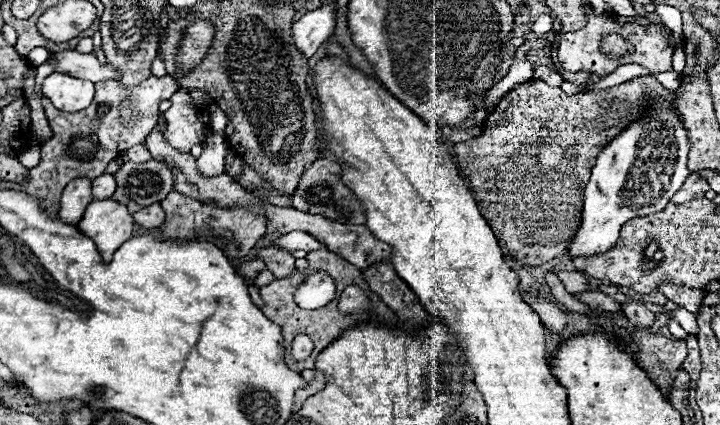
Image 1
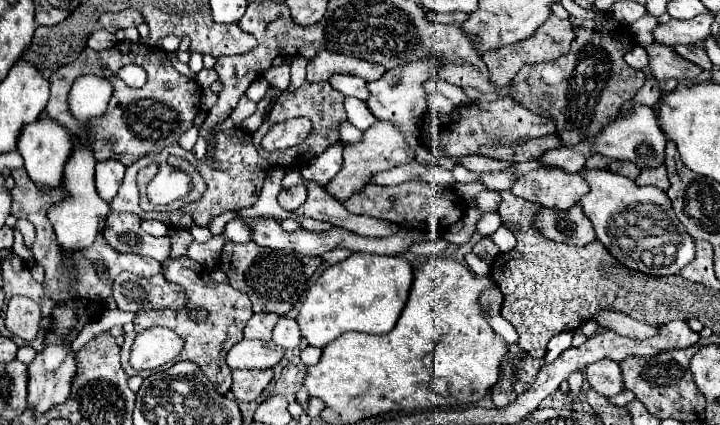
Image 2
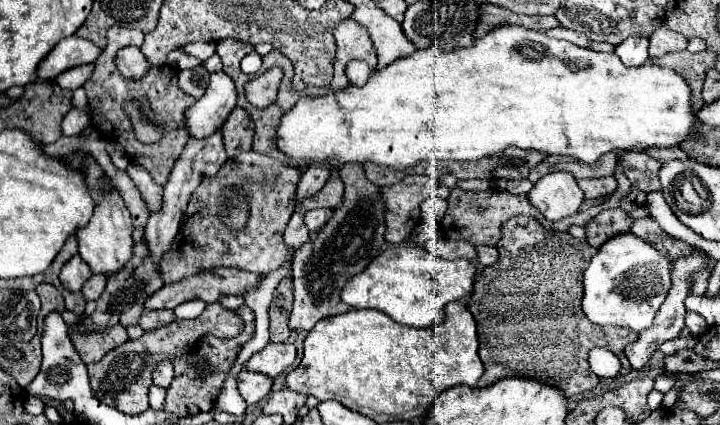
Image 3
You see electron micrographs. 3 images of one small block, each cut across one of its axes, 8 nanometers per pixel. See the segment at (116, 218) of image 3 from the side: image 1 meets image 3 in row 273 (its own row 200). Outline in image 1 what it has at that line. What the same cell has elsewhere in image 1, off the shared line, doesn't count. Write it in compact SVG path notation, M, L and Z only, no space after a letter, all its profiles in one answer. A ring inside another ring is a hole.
M106 198L106 200L92 200L82 216L82 220L78 222L78 228L82 234L90 236L96 244L98 244L98 250L102 252L102 258L104 260L110 260L110 256L114 254L114 248L118 248L118 244L122 244L122 240L128 240L134 232L134 220L132 220L132 214L128 212L128 208L112 198Z

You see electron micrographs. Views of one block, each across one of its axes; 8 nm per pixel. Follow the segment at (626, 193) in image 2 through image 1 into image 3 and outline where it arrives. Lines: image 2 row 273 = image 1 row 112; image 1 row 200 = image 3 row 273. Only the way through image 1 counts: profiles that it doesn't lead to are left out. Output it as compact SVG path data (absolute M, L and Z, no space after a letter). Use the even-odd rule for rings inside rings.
M620 234L598 248L598 254L590 260L584 272L582 310L590 322L600 326L614 324L630 330L646 330L664 302L670 284L670 262L666 256L634 234Z

